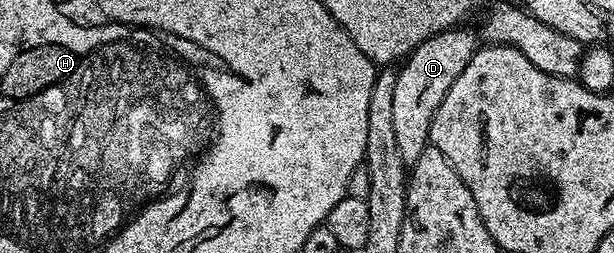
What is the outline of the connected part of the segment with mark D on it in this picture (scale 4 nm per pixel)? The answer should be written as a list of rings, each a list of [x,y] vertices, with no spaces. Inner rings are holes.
[[[464,27],[442,29],[429,39],[419,43],[412,53],[398,66],[393,87],[393,132],[397,138],[397,147],[401,150],[404,161],[414,163],[417,155],[425,151],[431,140],[431,124],[441,99],[453,87],[457,75],[465,71],[465,63],[477,48],[477,33]]]

